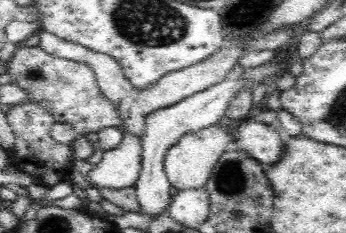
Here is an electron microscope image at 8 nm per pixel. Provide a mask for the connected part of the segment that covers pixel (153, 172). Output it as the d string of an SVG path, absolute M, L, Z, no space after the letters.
M280 59L280 61L274 60L264 63L264 65L258 65L258 67L248 68L239 78L229 76L224 81L192 94L174 105L148 113L142 137L141 172L134 185L138 206L140 206L139 212L150 217L158 217L158 215L166 213L172 202L174 196L170 193L170 189L173 185L169 182L165 169L162 167L162 160L172 145L184 134L197 132L218 123L222 117L225 117L224 112L228 109L230 100L234 99L240 91L246 90L246 87L250 87L250 85L264 83L273 77L280 76L284 70L288 69L288 66L288 64L285 66L285 61Z

